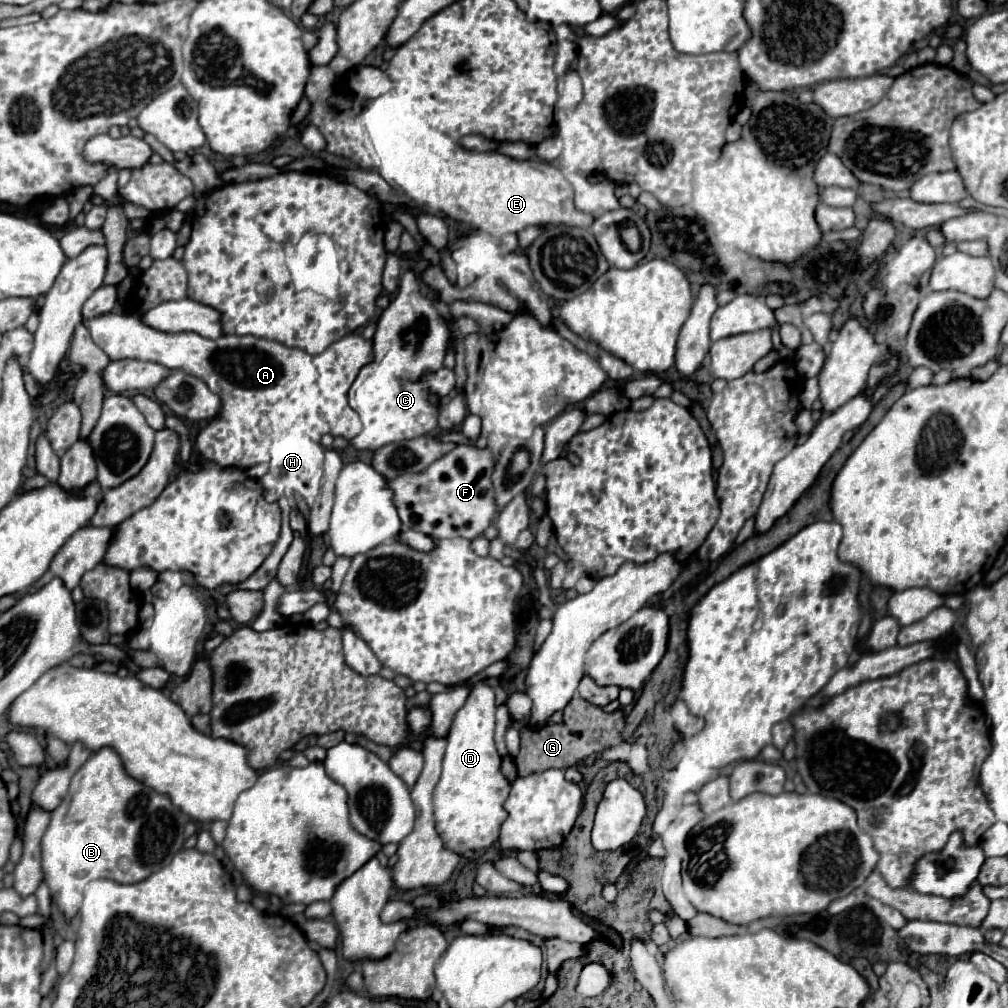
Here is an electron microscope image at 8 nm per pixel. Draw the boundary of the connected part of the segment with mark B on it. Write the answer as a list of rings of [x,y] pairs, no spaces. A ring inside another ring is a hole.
[[[100,748],[88,762],[72,776],[66,800],[52,810],[52,820],[46,834],[40,838],[40,868],[50,886],[50,894],[58,908],[72,918],[82,904],[82,890],[90,880],[110,878],[120,884],[140,882],[158,868],[170,864],[172,856],[182,850],[184,826],[190,818],[170,804],[168,796],[160,796],[150,786],[130,778],[122,766],[120,756],[112,748]]]

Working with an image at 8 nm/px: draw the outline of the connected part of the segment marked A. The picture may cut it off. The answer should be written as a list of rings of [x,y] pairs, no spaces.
[[[108,312],[84,320],[84,326],[110,360],[138,358],[158,362],[166,368],[198,376],[206,380],[212,392],[218,392],[222,398],[220,414],[198,432],[196,448],[206,460],[220,466],[246,470],[258,462],[266,462],[268,442],[264,438],[264,428],[280,424],[278,420],[282,418],[288,420],[290,426],[302,426],[302,433],[316,442],[320,442],[324,434],[350,440],[362,430],[358,414],[346,400],[346,392],[358,370],[372,360],[372,342],[362,336],[348,334],[330,344],[322,354],[310,356],[300,348],[288,348],[276,340],[256,336],[226,334],[210,340],[196,332],[160,332],[146,326],[140,316],[126,312]]]

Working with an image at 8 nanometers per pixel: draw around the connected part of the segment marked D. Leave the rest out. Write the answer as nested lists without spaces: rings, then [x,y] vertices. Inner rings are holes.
[[[478,680],[470,688],[470,696],[464,706],[456,712],[448,732],[442,778],[434,790],[434,818],[446,848],[458,854],[490,848],[498,840],[500,826],[508,818],[504,802],[512,784],[500,770],[502,758],[494,746],[494,712],[494,690],[486,680]]]

